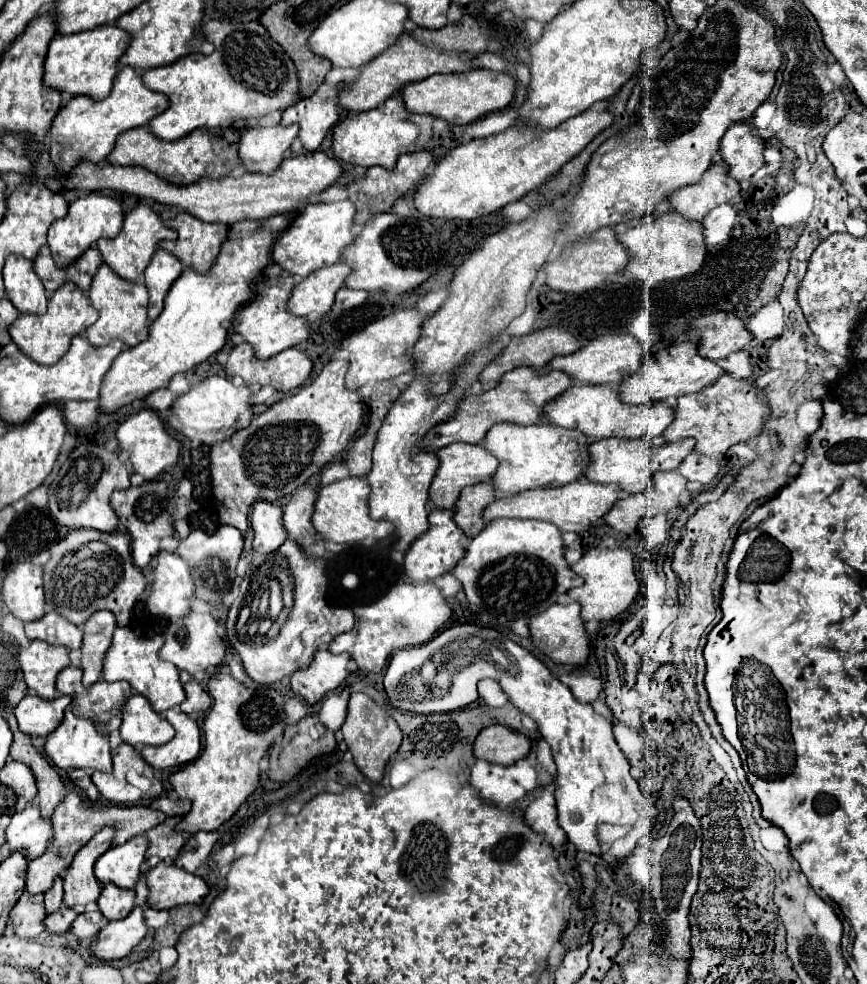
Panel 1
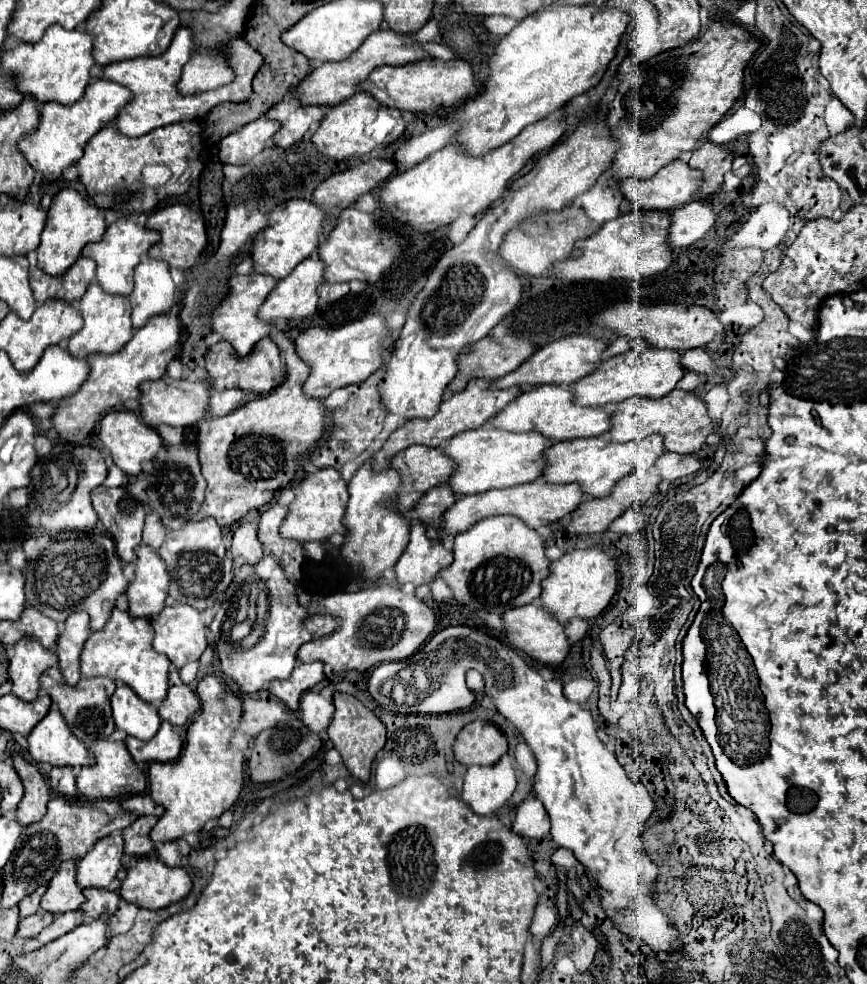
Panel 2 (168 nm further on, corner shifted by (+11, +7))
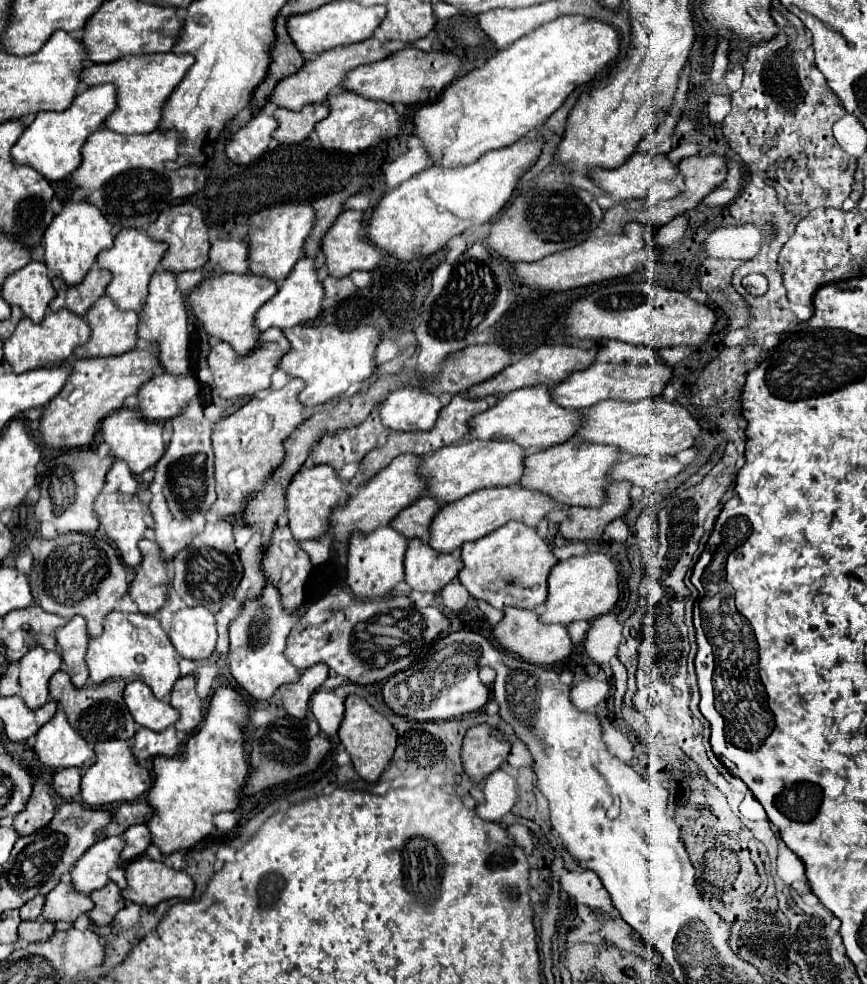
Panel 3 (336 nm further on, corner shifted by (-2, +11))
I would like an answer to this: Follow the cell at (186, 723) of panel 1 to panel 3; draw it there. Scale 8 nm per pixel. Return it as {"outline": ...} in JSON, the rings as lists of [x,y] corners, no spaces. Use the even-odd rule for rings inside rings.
{"outline":[[[173,726],[165,728],[163,732],[153,732],[147,728],[139,728],[133,736],[133,756],[143,762],[149,756],[177,756],[181,742]]]}

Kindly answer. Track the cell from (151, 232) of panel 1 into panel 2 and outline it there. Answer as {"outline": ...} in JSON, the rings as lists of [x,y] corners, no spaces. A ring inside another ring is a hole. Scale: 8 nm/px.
{"outline":[[[120,218],[116,220],[112,226],[106,228],[102,240],[98,242],[90,242],[84,246],[82,254],[96,260],[96,280],[100,282],[100,286],[110,292],[110,294],[122,294],[128,296],[132,292],[132,272],[134,266],[146,258],[146,252],[152,244],[156,244],[160,240],[160,234],[156,230],[148,230],[146,226],[138,226],[134,220],[130,218]]]}

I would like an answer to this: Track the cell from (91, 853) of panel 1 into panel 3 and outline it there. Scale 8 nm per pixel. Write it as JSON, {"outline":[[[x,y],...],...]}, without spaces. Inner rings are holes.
{"outline":[[[67,880],[59,882],[55,890],[51,890],[45,896],[45,906],[41,912],[41,918],[47,922],[69,922],[73,924],[79,914],[85,914],[93,908],[93,902],[89,896],[77,896]]]}

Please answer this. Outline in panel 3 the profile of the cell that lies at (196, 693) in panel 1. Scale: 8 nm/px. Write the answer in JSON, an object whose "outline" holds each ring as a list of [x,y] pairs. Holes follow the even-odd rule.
{"outline":[[[183,676],[175,682],[175,686],[171,690],[171,706],[175,710],[179,710],[179,714],[181,714],[175,728],[179,732],[191,734],[203,718],[203,702],[195,694],[195,678],[193,676]]]}

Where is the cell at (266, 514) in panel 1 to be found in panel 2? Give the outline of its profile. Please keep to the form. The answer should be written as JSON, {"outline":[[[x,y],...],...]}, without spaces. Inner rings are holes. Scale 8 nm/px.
{"outline":[[[240,522],[240,526],[234,530],[230,552],[234,554],[234,566],[242,566],[246,562],[256,564],[264,556],[254,522]]]}

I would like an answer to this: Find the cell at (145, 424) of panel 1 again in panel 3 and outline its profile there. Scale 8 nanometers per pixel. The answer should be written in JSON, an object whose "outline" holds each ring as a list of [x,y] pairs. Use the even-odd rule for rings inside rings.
{"outline":[[[117,410],[113,414],[109,414],[103,422],[101,422],[101,436],[103,440],[111,446],[111,454],[117,460],[127,462],[129,470],[133,474],[143,474],[147,468],[155,466],[159,462],[159,458],[165,452],[165,440],[163,440],[163,426],[159,422],[149,422],[143,420],[135,410]]]}

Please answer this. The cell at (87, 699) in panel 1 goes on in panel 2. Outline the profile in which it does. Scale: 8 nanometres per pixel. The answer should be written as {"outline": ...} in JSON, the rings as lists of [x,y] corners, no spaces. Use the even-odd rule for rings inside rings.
{"outline":[[[52,666],[48,668],[42,678],[40,678],[40,688],[46,692],[52,702],[58,704],[64,720],[68,722],[70,730],[84,742],[90,744],[98,738],[108,738],[114,732],[114,720],[112,720],[112,710],[110,710],[110,696],[116,690],[114,680],[110,678],[82,678],[76,686],[68,686],[60,668]]]}

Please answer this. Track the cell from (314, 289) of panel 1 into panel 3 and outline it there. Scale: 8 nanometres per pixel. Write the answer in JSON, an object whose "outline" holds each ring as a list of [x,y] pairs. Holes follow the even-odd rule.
{"outline":[[[303,258],[293,266],[291,274],[285,278],[285,282],[277,290],[277,294],[267,304],[263,304],[263,308],[259,308],[257,318],[255,318],[255,328],[259,332],[263,332],[271,326],[285,330],[285,328],[303,324],[307,320],[313,320],[321,312],[321,300],[323,300],[323,286],[319,280],[319,272],[315,270],[315,260]]]}

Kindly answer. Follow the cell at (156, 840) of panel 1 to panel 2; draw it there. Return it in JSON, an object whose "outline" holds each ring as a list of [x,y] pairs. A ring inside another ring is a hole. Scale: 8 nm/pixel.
{"outline":[[[138,816],[134,824],[122,830],[124,852],[132,856],[150,856],[154,852],[154,842],[150,840],[150,830],[158,822],[156,816]]]}

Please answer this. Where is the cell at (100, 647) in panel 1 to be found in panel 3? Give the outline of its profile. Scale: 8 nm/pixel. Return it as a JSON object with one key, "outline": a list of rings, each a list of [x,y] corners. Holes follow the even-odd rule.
{"outline":[[[81,616],[71,618],[65,626],[55,630],[57,636],[57,648],[59,654],[67,666],[67,674],[71,676],[71,682],[77,688],[83,688],[89,680],[89,670],[85,664],[85,652],[87,652],[87,626]]]}

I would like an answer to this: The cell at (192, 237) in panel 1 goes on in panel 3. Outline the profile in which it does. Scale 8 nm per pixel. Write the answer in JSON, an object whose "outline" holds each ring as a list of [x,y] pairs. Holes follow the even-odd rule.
{"outline":[[[181,204],[162,211],[155,222],[147,226],[147,236],[157,242],[165,242],[169,248],[161,260],[161,268],[167,272],[181,274],[185,270],[197,270],[207,264],[209,254],[209,236],[203,212],[193,204]]]}

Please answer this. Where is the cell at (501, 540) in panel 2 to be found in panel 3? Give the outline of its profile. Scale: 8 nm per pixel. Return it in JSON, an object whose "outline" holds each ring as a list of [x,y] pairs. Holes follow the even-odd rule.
{"outline":[[[507,522],[495,532],[467,542],[461,548],[463,570],[459,572],[459,582],[477,600],[485,600],[495,608],[527,608],[533,610],[541,606],[547,598],[547,576],[555,566],[549,544],[535,532],[535,528],[523,526],[523,522]]]}

